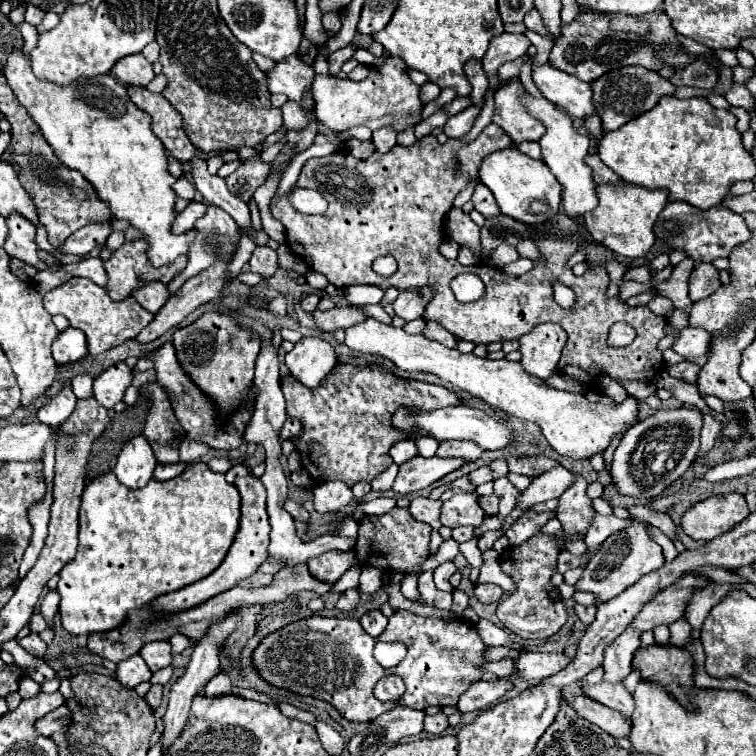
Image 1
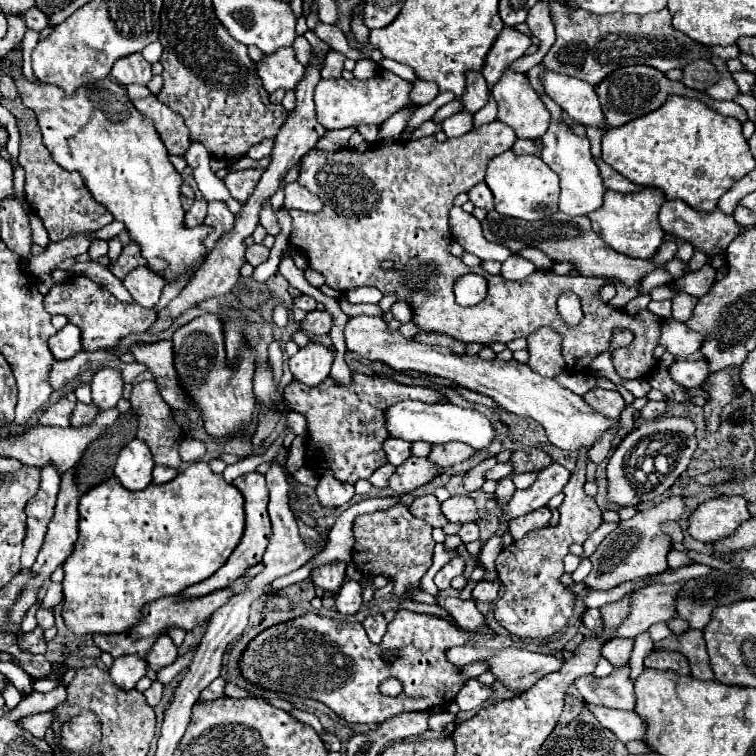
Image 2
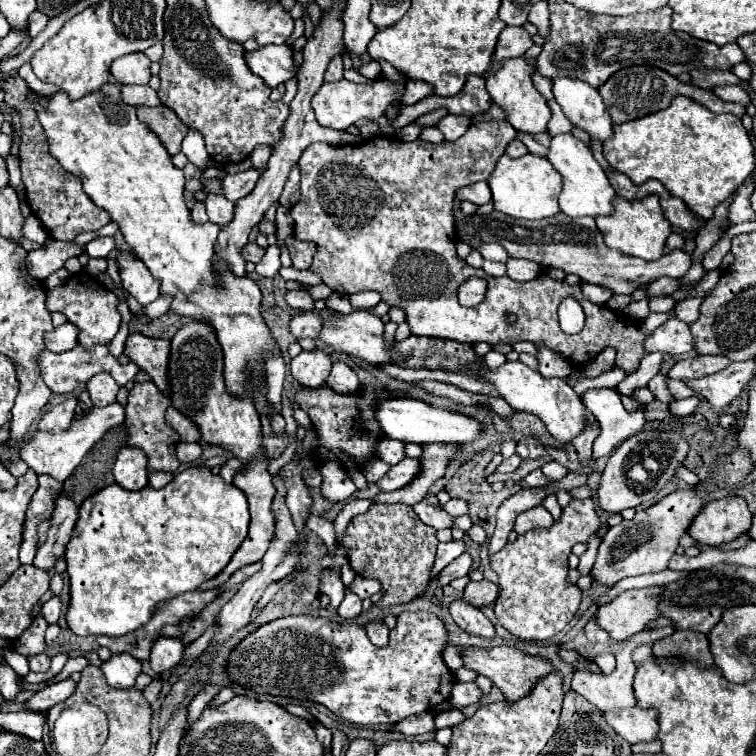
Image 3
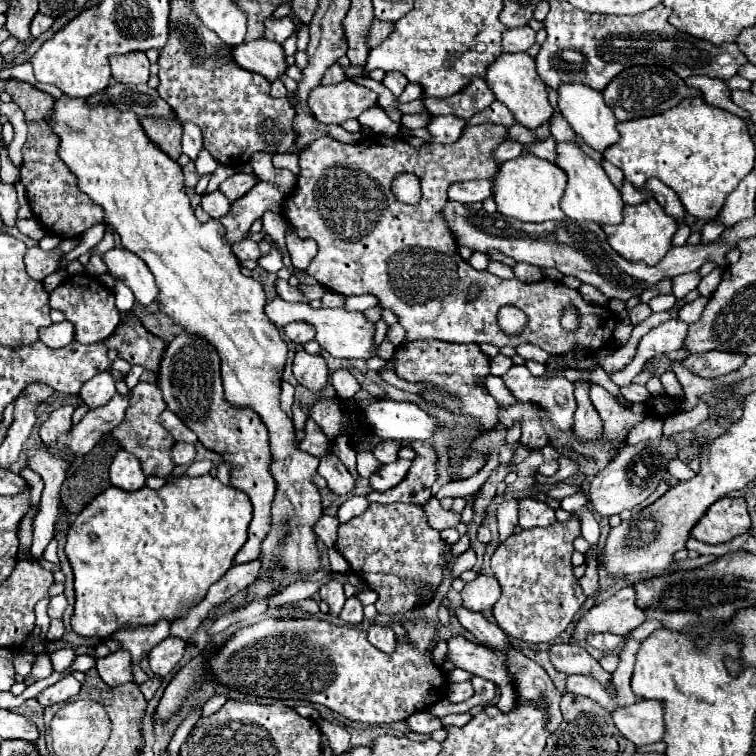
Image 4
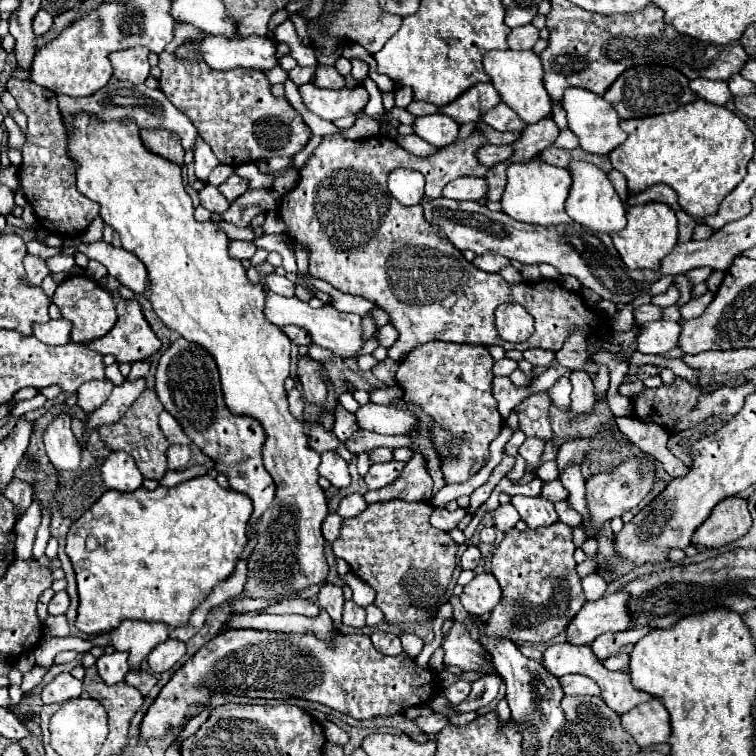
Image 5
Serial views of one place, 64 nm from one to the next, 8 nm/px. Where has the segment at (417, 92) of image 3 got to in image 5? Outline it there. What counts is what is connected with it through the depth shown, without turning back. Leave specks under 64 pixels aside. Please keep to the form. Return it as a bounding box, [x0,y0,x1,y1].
[396,88,414,108]

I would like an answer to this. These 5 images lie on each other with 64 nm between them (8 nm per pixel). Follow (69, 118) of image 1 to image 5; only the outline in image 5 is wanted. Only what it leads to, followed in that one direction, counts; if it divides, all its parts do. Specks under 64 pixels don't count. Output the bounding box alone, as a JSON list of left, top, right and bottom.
[68,112,328,598]

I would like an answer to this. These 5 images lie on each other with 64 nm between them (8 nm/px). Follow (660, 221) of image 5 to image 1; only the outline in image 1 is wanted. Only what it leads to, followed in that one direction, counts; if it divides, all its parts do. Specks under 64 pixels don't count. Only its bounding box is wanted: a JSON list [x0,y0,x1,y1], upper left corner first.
[582,182,668,258]

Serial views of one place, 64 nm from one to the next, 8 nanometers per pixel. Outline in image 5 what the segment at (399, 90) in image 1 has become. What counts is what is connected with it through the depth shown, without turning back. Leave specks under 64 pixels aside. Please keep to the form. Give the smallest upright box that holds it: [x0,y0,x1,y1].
[300,84,370,122]

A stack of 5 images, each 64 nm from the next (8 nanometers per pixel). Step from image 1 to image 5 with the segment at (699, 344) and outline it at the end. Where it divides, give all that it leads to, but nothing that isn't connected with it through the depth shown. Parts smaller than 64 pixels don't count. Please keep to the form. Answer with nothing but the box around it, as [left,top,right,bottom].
[638,320,680,354]

